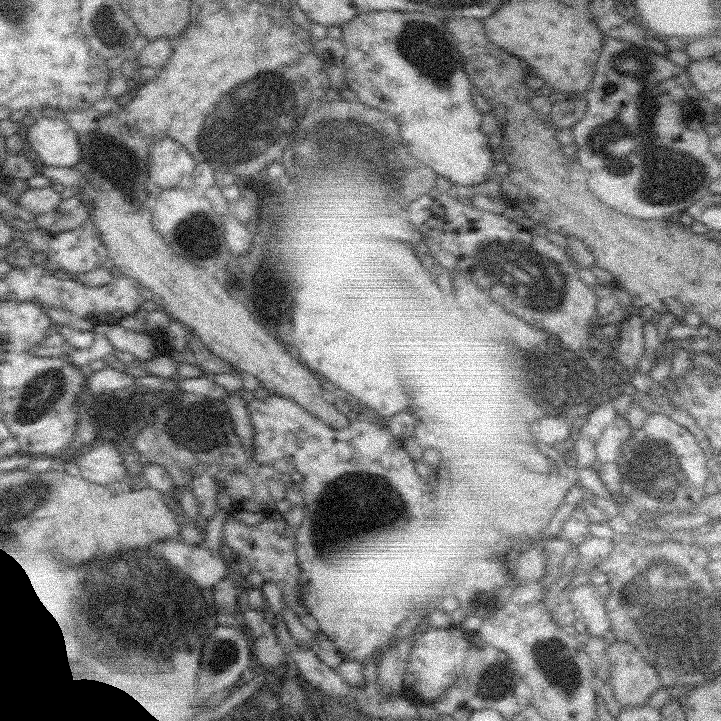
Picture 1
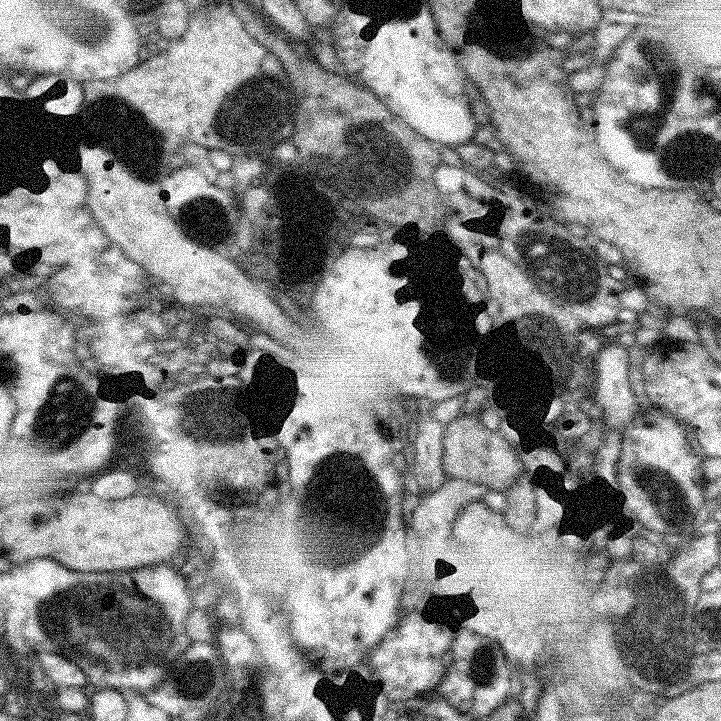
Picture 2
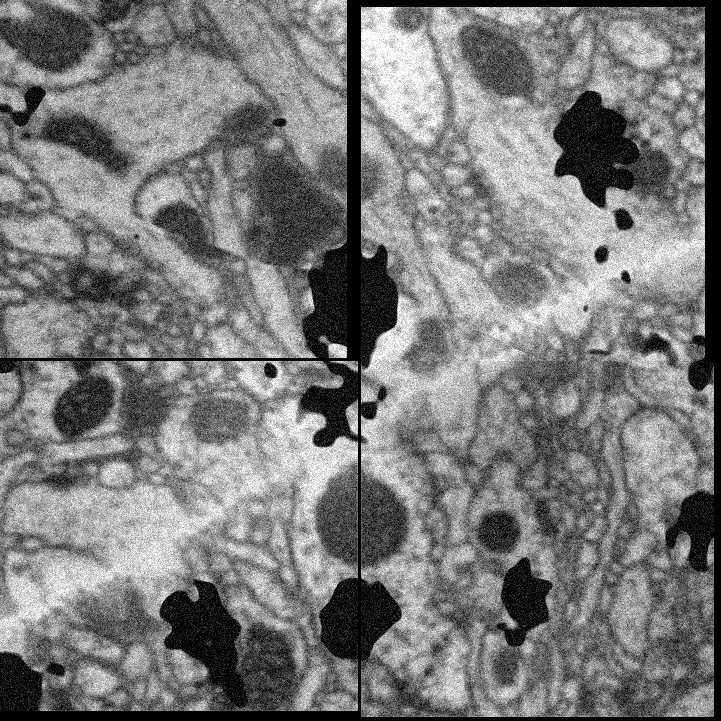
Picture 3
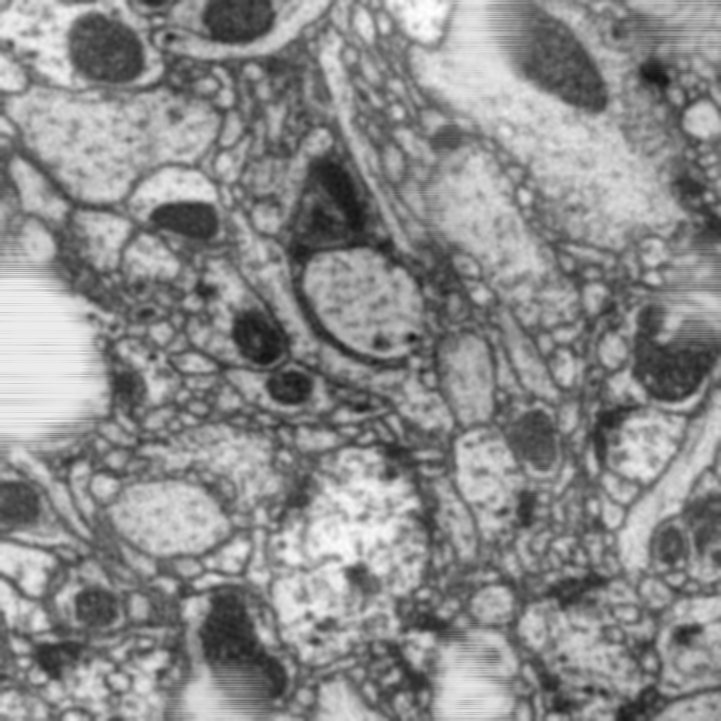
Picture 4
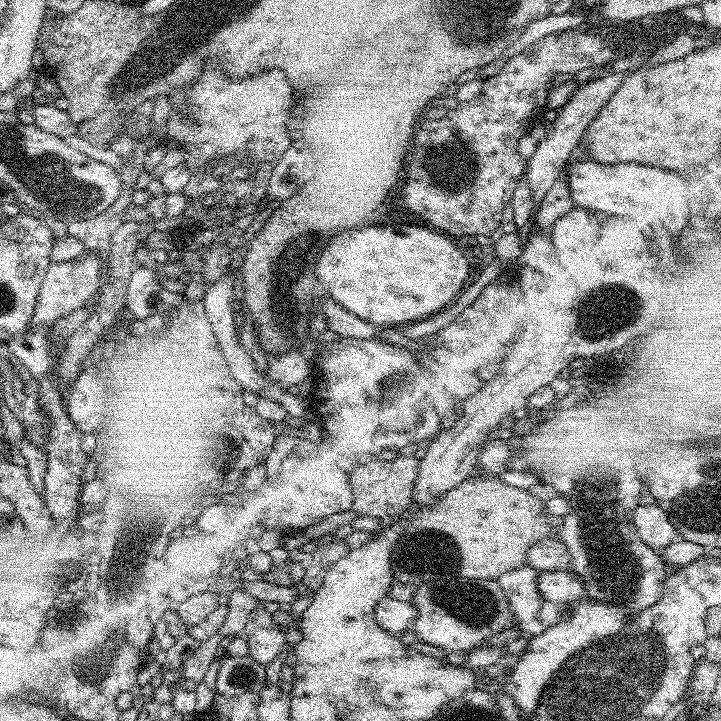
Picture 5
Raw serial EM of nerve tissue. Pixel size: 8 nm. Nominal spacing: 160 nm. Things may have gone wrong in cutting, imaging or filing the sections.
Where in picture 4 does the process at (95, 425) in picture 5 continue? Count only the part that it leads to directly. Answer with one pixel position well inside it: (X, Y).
(613, 352)

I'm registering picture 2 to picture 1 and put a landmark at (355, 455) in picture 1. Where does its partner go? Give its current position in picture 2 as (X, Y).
(337, 434)

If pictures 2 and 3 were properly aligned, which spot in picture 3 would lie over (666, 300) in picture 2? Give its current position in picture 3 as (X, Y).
(640, 306)

